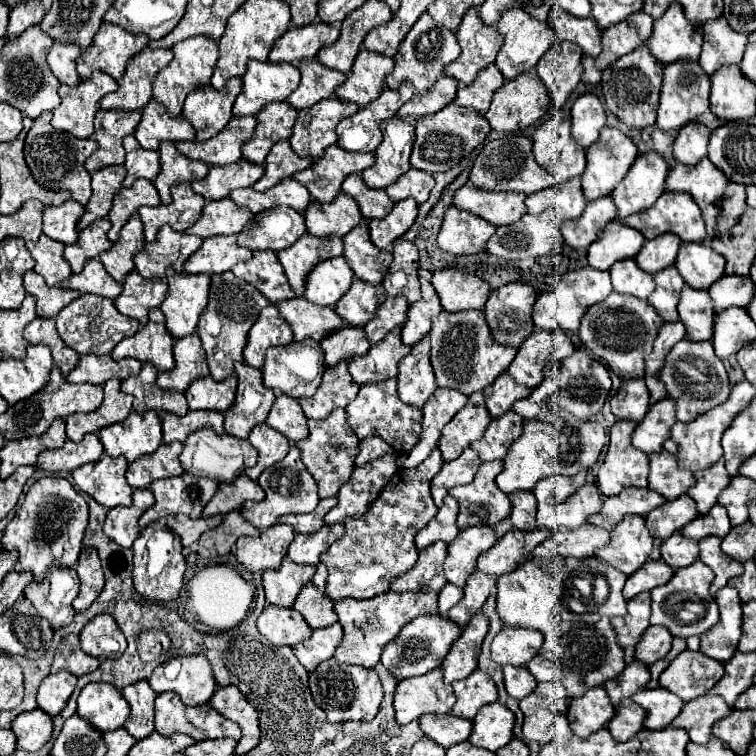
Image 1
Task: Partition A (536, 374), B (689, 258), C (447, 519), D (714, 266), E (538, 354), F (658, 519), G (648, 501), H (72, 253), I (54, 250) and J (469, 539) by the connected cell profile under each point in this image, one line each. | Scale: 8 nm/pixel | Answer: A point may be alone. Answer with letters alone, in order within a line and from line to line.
A E
B D
C
F
G
H
I
J

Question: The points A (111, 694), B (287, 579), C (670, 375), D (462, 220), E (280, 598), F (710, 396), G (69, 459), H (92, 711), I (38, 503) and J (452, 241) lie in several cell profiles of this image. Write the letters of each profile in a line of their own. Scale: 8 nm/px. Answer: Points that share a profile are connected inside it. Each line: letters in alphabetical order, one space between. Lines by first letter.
A H
B E
C F
D J
G
I

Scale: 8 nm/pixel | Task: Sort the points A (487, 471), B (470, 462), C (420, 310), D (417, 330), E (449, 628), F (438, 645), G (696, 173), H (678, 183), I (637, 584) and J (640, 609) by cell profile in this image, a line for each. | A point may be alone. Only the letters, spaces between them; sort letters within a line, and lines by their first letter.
A
B
C D
E F
G H
I
J

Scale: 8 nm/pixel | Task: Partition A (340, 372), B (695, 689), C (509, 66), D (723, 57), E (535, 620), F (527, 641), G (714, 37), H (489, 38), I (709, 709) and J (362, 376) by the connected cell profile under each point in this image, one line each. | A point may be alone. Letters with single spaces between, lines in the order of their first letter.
A
B
C
D G
E
F
H
I
J

